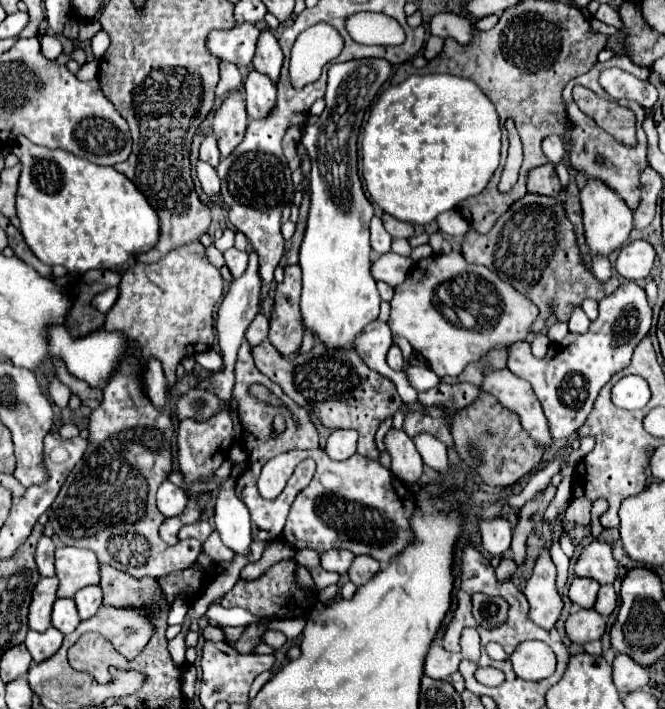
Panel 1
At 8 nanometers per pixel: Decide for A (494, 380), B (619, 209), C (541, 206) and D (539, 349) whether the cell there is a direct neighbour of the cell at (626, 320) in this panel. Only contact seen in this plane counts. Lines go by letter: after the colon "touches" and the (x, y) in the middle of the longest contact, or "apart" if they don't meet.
A: touches (537, 399)
B: apart
C: touches (612, 291)
D: touches (534, 355)

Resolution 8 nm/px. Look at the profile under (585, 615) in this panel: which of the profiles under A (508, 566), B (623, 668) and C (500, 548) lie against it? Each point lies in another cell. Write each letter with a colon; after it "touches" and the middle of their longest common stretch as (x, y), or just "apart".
A: apart
B: apart
C: apart

